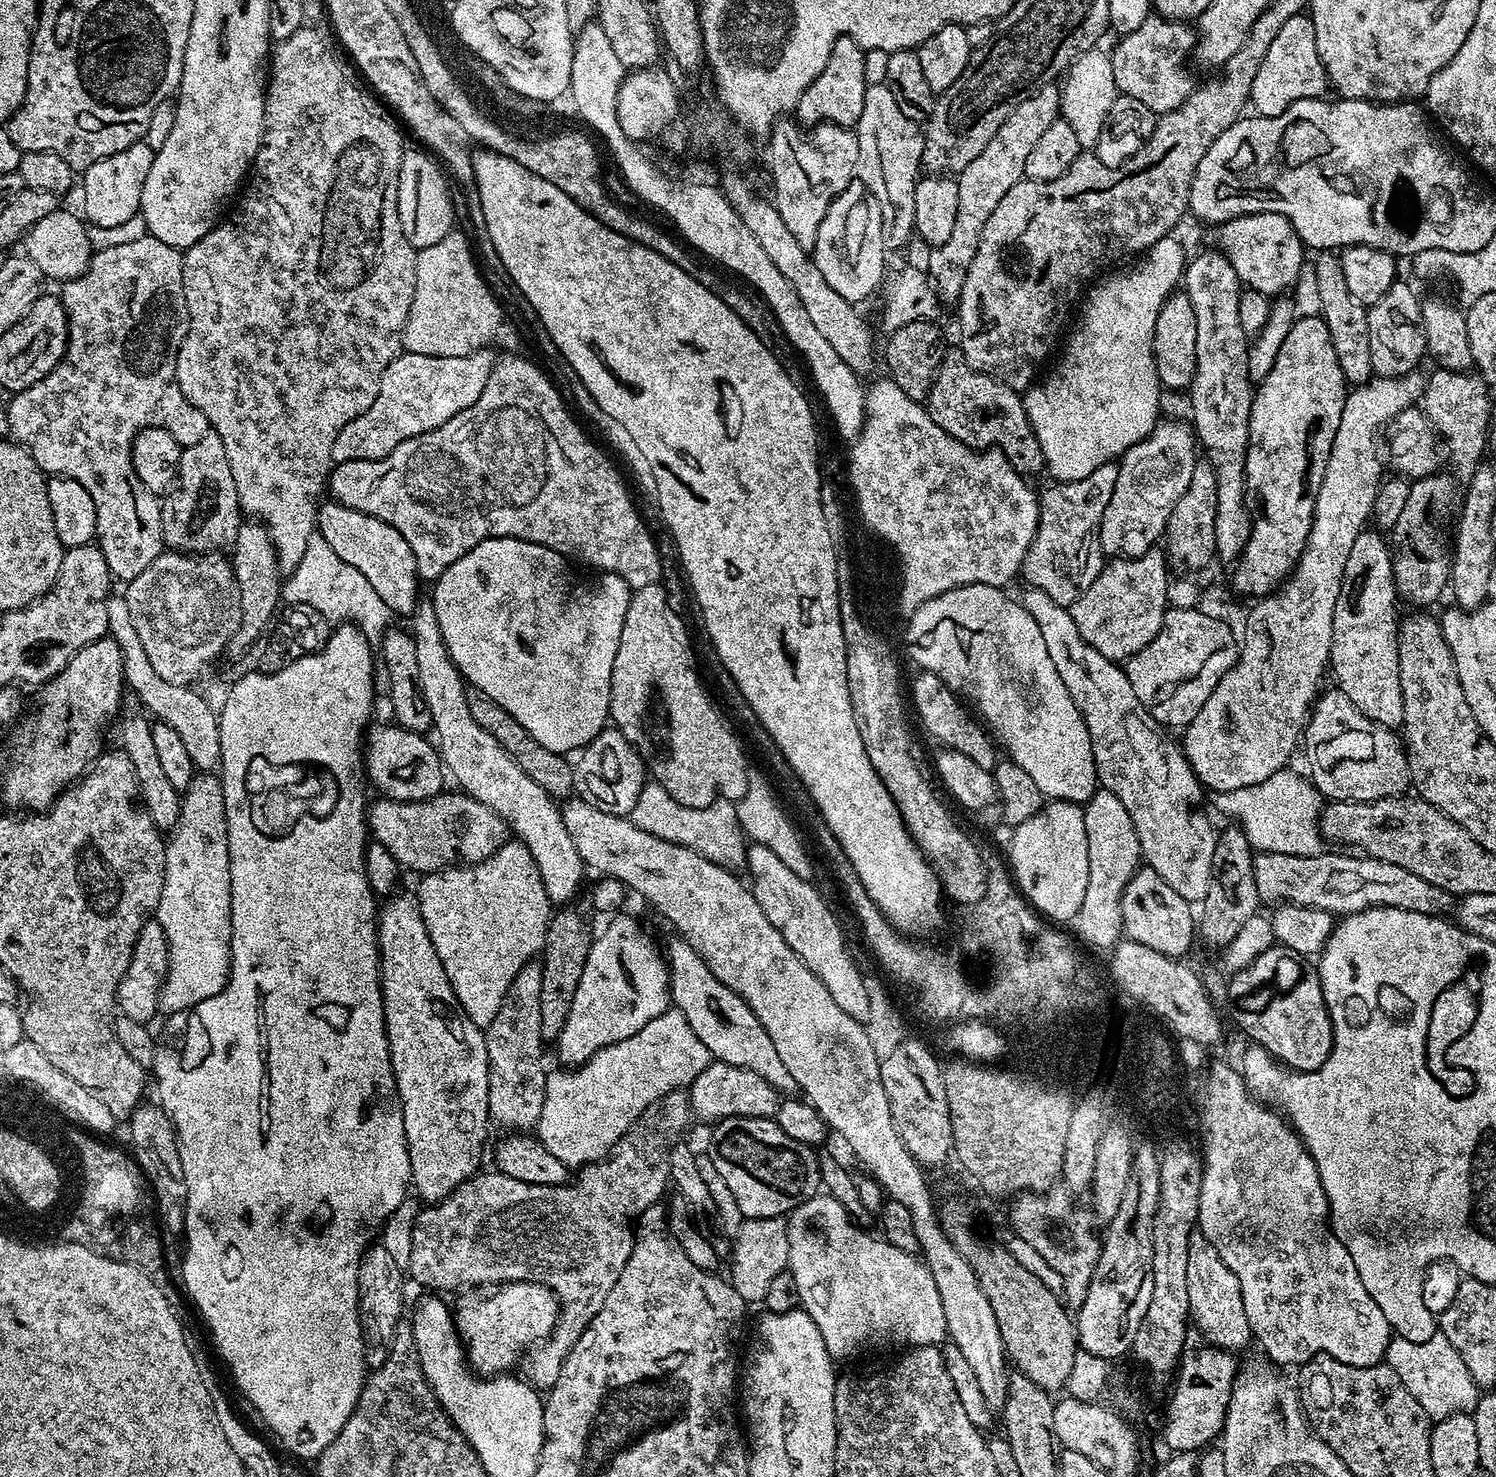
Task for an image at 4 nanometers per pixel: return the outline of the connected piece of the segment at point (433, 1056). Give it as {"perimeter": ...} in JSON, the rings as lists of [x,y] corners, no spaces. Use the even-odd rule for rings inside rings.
{"perimeter":[[[392,896],[381,903],[376,922],[376,941],[380,947],[380,989],[384,995],[384,1029],[388,1035],[390,1062],[400,1095],[400,1109],[404,1119],[406,1146],[410,1154],[411,1187],[424,1202],[443,1200],[463,1180],[469,1180],[477,1171],[480,1143],[484,1131],[489,1131],[487,1106],[487,1054],[484,1029],[470,1022],[460,1009],[458,998],[442,970],[438,950],[426,934],[417,897]]]}

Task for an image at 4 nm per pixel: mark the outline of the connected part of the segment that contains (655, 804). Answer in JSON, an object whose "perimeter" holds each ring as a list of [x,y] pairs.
{"perimeter":[[[648,782],[638,794],[638,802],[634,802],[630,819],[639,830],[686,846],[723,868],[740,870],[747,865],[750,844],[738,822],[736,804],[731,800],[715,800],[710,806],[691,808],[670,798],[661,784]]]}

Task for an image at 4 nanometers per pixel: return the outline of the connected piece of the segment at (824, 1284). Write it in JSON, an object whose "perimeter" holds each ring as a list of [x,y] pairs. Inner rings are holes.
{"perimeter":[[[827,1194],[812,1196],[787,1217],[790,1242],[787,1269],[794,1276],[798,1304],[814,1318],[814,1326],[818,1326],[833,1361],[848,1360],[875,1348],[907,1350],[939,1345],[947,1337],[948,1327],[938,1286],[934,1286],[934,1274],[930,1274],[919,1255],[898,1250],[898,1246],[890,1246],[890,1242],[879,1235],[863,1232],[852,1220],[855,1219],[850,1213]]]}

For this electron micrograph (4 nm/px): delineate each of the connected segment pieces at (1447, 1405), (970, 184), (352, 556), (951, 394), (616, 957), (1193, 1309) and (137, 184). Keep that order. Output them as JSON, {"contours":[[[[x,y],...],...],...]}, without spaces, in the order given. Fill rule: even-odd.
{"contours":[[[[1437,1334],[1427,1342],[1406,1342],[1406,1338],[1393,1335],[1388,1342],[1386,1362],[1402,1378],[1402,1386],[1414,1394],[1418,1406],[1426,1410],[1426,1414],[1434,1422],[1445,1420],[1454,1414],[1471,1413],[1476,1408],[1480,1389],[1470,1378],[1470,1370],[1466,1370],[1466,1362],[1462,1362],[1462,1354],[1450,1346],[1450,1338]]],[[[1045,82],[1040,85],[1037,91],[1034,91],[1018,106],[1014,106],[1012,113],[998,126],[994,138],[986,142],[982,152],[968,166],[958,174],[956,185],[958,186],[958,216],[954,218],[954,230],[950,233],[950,238],[946,242],[929,247],[928,260],[932,263],[930,267],[931,277],[935,280],[953,280],[959,282],[966,278],[966,270],[970,262],[974,262],[974,254],[978,254],[978,242],[982,238],[982,230],[986,222],[990,219],[990,214],[994,214],[994,206],[1006,198],[1006,190],[1014,186],[1020,180],[1025,179],[1024,167],[1026,158],[1029,157],[1030,150],[1037,145],[1038,138],[1046,131],[1046,128],[1053,122],[1060,106],[1060,88],[1055,83]]],[[[335,502],[321,503],[316,514],[316,528],[326,542],[330,542],[338,558],[350,562],[354,570],[366,574],[366,582],[374,586],[378,598],[388,607],[389,613],[408,616],[416,608],[416,599],[420,596],[421,581],[416,574],[414,550],[406,543],[406,538],[394,530],[382,518],[350,510]]],[[[953,354],[939,361],[926,407],[934,422],[958,442],[977,450],[998,451],[1025,474],[1045,471],[1042,446],[1038,446],[1038,438],[1030,426],[1021,393],[992,376],[975,372],[963,356]]],[[[616,914],[604,928],[604,933],[593,939],[586,962],[582,966],[582,976],[578,978],[578,988],[574,990],[572,1001],[568,1003],[568,1013],[562,1030],[555,1038],[556,1056],[561,1065],[578,1066],[598,1049],[622,1042],[636,1034],[646,1022],[650,1022],[670,1007],[668,977],[670,969],[662,953],[656,949],[652,936],[632,916]]],[[[1193,1230],[1190,1234],[1190,1246],[1186,1250],[1186,1294],[1188,1295],[1188,1311],[1191,1323],[1205,1336],[1211,1347],[1219,1348],[1233,1354],[1239,1353],[1239,1348],[1244,1348],[1253,1343],[1254,1337],[1250,1330],[1250,1318],[1246,1318],[1246,1306],[1242,1302],[1242,1286],[1238,1286],[1238,1277],[1234,1270],[1222,1262],[1218,1250],[1210,1246],[1199,1230]]],[[[137,142],[83,169],[85,212],[83,215],[87,223],[101,229],[120,226],[127,219],[134,218],[139,213],[142,186],[146,186],[146,174],[150,174],[150,166],[155,157],[156,153],[150,145]]]]}

